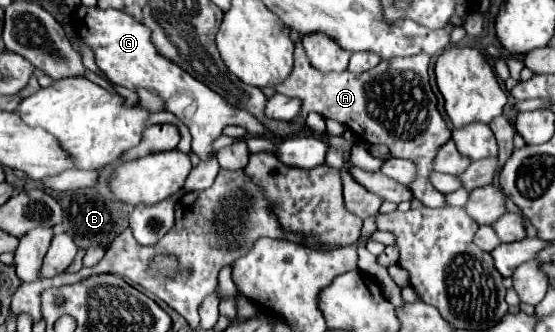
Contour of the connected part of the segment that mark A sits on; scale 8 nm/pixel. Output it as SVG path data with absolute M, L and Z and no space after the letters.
M296 36L294 70L282 86L274 86L276 92L302 100L302 112L318 112L326 120L338 120L348 126L358 140L370 144L388 146L390 154L396 158L408 158L418 166L418 176L410 184L414 198L428 208L446 206L446 196L430 184L432 162L440 146L444 146L452 132L436 108L436 96L428 80L428 54L416 54L410 58L392 58L380 62L376 68L362 74L352 74L348 70L322 74L310 66L306 52L302 50L302 36Z

